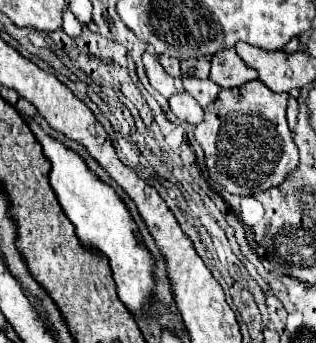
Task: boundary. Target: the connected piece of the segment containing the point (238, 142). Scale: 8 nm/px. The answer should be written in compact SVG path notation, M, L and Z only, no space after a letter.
M254 80L240 88L220 90L218 100L214 100L204 110L204 120L194 128L194 136L204 150L204 160L210 176L218 184L222 184L228 192L236 196L252 196L256 192L282 184L286 174L296 170L298 152L286 122L286 100L288 100L288 94L276 94L268 90L264 84L260 84L258 80Z

